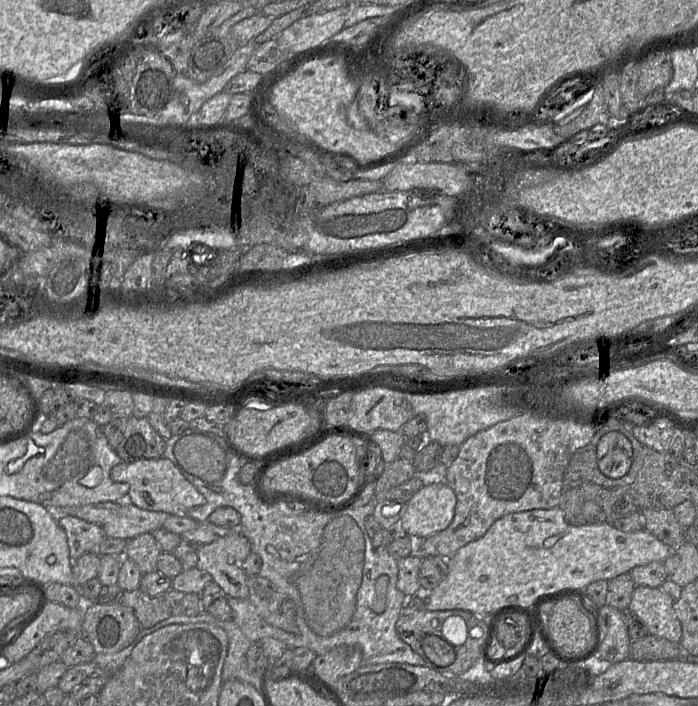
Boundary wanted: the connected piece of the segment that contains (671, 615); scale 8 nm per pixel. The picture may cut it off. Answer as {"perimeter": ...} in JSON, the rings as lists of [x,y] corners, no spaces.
{"perimeter":[[[636,585],[628,609],[640,618],[648,634],[680,643],[682,627],[674,610],[674,601],[660,587]]]}

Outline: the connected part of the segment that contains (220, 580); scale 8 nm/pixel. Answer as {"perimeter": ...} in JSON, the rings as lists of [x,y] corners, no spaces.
{"perimeter":[[[239,529],[229,536],[200,545],[196,552],[196,568],[208,572],[227,597],[249,599],[248,576],[242,564],[251,552],[251,544]]]}

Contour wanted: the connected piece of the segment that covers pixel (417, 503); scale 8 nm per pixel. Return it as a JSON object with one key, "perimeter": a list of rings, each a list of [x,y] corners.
{"perimeter":[[[446,482],[426,484],[406,502],[400,523],[409,537],[425,539],[450,525],[455,507],[455,492]]]}

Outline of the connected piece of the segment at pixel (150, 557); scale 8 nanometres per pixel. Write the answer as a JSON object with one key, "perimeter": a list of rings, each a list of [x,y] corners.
{"perimeter":[[[143,533],[127,541],[124,557],[133,560],[142,574],[146,574],[157,570],[157,560],[161,553],[153,535]]]}

